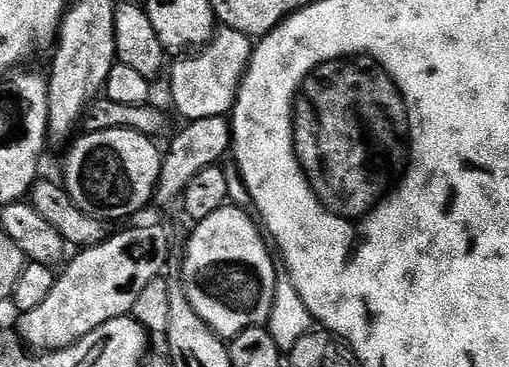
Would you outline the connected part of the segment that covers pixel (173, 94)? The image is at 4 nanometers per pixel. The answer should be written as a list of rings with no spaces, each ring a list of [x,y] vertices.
[[[222,26],[193,56],[179,57],[175,61],[178,63],[169,67],[170,98],[175,108],[183,114],[183,119],[195,122],[208,116],[226,118],[234,109],[238,89],[242,86],[242,78],[253,54],[252,39],[247,34]]]

